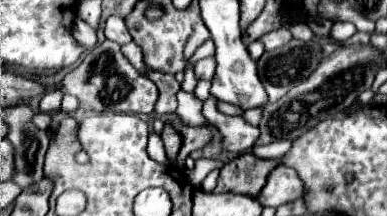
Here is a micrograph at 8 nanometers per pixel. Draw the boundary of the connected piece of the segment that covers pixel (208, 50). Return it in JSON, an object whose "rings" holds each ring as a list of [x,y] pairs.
{"rings":[[[212,39],[207,40],[202,46],[200,46],[196,52],[192,55],[190,59],[187,60],[187,67],[185,69],[189,69],[189,66],[194,65],[197,61],[214,55],[214,42]]]}

